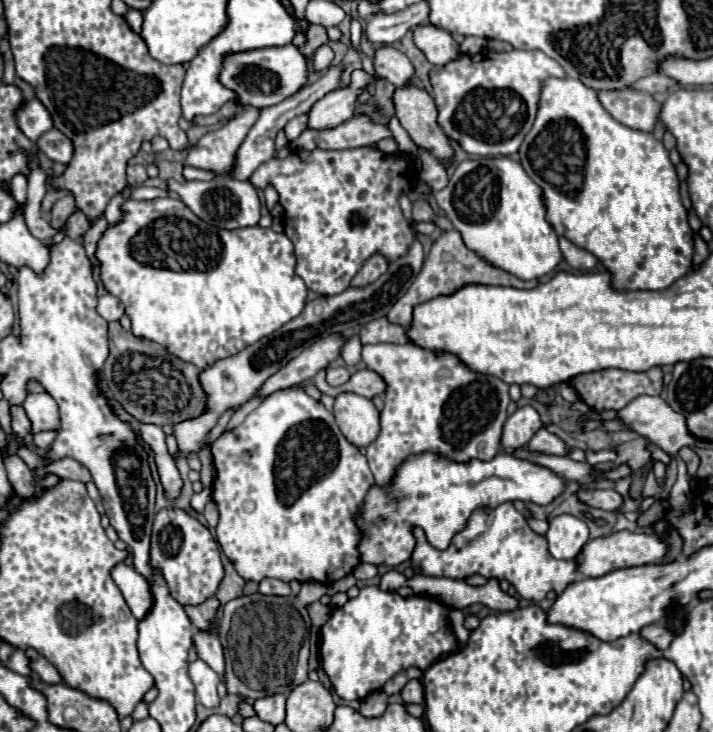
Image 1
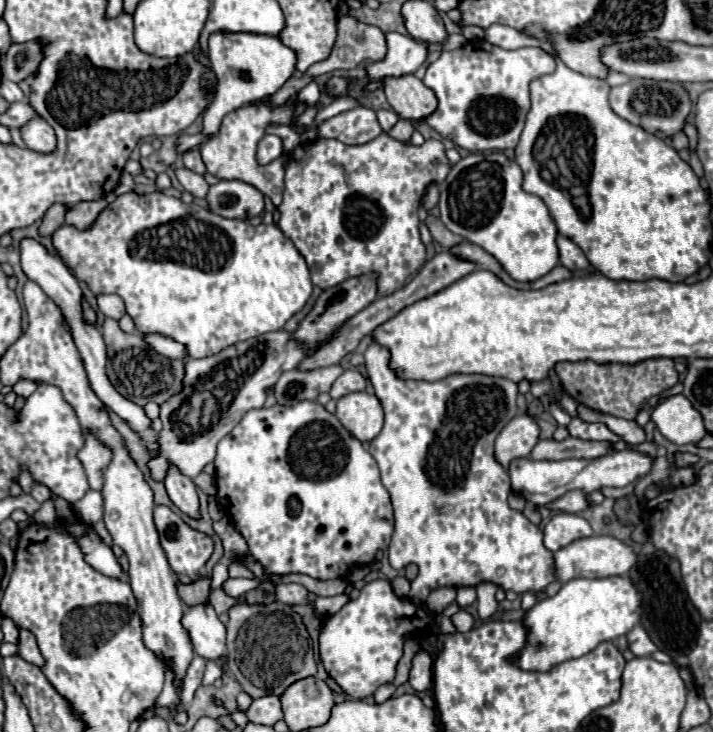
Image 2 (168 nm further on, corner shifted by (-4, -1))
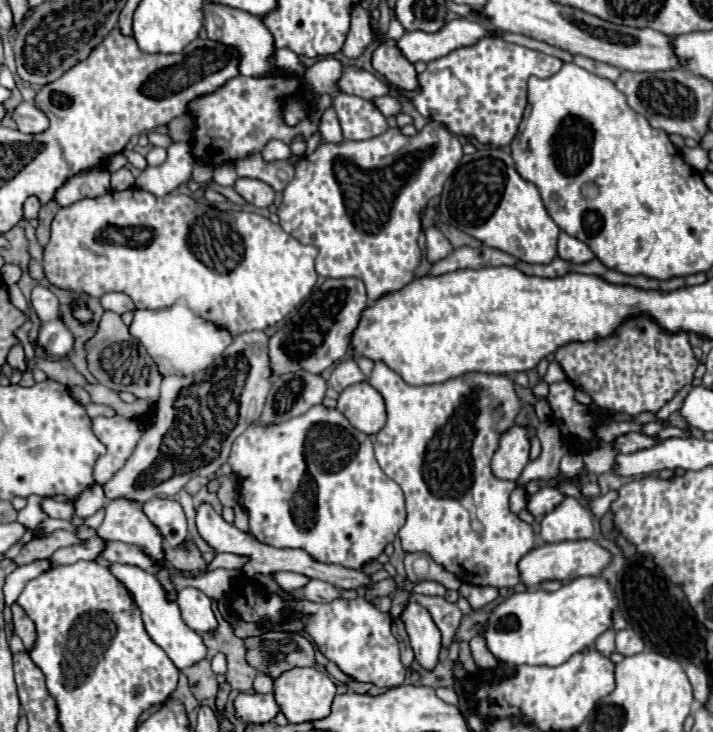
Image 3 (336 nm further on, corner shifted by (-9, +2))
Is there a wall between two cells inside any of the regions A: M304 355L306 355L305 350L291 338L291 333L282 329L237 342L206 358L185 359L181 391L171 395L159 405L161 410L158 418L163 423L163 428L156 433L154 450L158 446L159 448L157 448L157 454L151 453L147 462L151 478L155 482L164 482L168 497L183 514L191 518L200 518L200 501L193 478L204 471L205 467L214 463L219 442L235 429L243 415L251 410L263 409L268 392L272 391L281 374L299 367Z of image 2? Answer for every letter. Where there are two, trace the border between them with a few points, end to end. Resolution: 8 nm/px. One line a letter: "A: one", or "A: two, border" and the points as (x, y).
A: two, border (192, 479), (172, 467), (167, 471), (165, 481)

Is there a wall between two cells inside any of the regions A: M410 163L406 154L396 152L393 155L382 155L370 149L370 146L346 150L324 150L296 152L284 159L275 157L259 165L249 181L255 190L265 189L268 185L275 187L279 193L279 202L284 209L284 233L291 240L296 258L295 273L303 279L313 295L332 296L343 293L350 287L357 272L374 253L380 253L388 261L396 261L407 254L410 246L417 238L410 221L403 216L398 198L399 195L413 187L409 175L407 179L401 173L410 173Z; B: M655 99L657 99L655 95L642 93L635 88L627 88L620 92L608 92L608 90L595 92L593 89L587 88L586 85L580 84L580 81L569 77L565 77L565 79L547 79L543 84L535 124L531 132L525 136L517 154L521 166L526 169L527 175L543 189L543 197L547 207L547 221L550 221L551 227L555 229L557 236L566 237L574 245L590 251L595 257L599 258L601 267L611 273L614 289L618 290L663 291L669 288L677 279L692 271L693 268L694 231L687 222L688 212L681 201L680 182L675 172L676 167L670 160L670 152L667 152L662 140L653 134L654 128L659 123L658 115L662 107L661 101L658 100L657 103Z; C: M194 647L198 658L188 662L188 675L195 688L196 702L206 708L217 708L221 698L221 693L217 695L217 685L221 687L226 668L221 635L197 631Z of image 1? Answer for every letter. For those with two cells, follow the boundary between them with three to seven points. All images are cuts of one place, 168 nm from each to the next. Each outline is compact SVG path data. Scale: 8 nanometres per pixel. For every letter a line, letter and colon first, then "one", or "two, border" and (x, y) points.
A: one
B: two, border (597, 92), (596, 96), (600, 104), (620, 123), (652, 133)
C: two, border (198, 658), (204, 660), (222, 678)

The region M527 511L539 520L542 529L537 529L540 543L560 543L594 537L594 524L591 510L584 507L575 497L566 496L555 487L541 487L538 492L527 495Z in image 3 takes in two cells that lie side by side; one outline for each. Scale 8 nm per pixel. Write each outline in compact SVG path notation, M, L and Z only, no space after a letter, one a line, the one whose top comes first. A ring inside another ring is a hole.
M541 487L538 492L527 495L527 511L539 520L554 511L566 497L566 494L559 491L558 488Z
M567 496L564 501L539 519L542 529L537 529L540 543L560 543L594 537L591 510L584 507L575 497Z

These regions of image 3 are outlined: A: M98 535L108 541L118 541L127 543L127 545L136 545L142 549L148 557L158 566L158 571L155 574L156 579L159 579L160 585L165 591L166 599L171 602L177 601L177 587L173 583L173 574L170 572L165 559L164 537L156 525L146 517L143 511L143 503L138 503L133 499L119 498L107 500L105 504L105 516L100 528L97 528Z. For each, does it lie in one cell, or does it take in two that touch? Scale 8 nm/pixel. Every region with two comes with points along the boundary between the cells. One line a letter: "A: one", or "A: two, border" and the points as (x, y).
A: one

